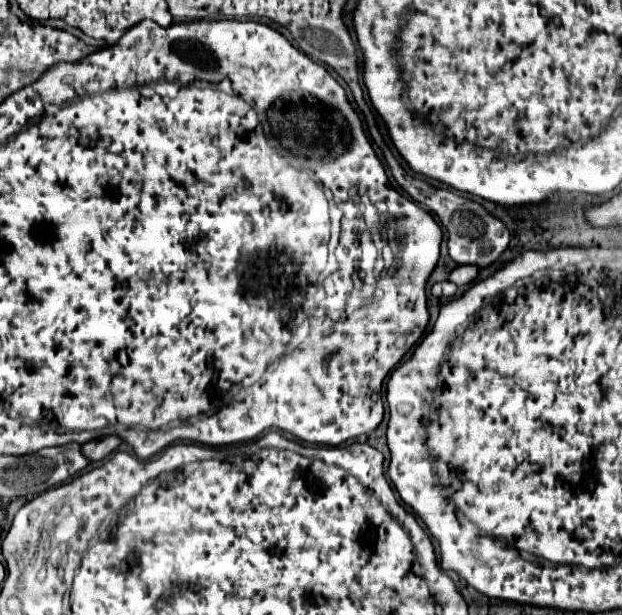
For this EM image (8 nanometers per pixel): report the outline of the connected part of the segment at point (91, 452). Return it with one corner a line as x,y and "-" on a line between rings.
101,437
101,439
93,439
93,441
85,443
85,445
81,447
81,451
83,451
83,455
85,455
91,463
95,463
95,461
105,459
109,453
113,453
113,451
119,447
119,443
121,443
119,437

